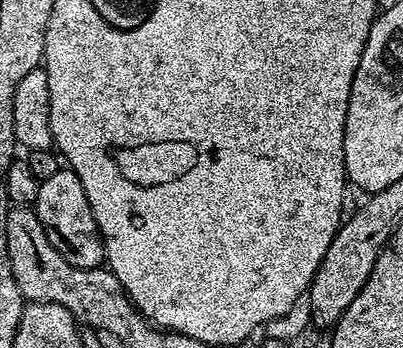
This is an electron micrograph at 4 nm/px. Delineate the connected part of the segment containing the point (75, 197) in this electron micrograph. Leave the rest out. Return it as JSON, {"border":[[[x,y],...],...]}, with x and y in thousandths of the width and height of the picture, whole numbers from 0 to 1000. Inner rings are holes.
{"border":[[[146,483],[136,506],[117,506],[99,529],[87,601],[136,724],[186,770],[243,773],[261,753],[261,693],[251,684],[246,644],[236,644],[236,618],[226,612],[226,586],[216,586],[216,552],[206,552],[196,506],[176,486]]]}

